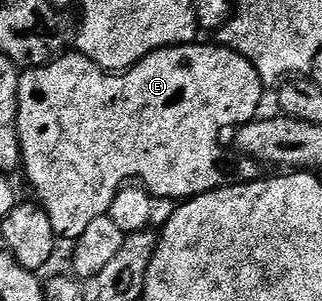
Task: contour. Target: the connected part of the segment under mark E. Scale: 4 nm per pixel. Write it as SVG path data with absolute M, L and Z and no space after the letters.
M193 42L190 44L176 44L172 48L159 48L157 52L151 52L146 58L142 58L134 65L119 74L105 72L94 62L90 62L85 56L79 54L57 55L55 60L48 64L43 64L40 68L29 68L21 71L20 85L18 86L18 134L20 135L20 158L22 161L23 175L28 175L28 180L32 183L32 188L36 191L35 199L38 201L44 213L50 218L50 226L54 226L57 237L61 241L75 242L79 236L86 234L86 226L94 222L94 218L107 216L110 206L120 189L129 182L139 182L148 189L157 201L176 200L183 202L191 200L194 196L201 196L207 192L213 192L219 188L232 188L236 184L249 184L261 179L262 166L256 160L250 160L246 156L233 155L231 151L223 152L220 149L220 132L235 130L241 124L251 124L257 119L260 108L260 99L266 92L266 85L254 70L254 66L242 54L234 50L225 48L219 43L200 44Z

